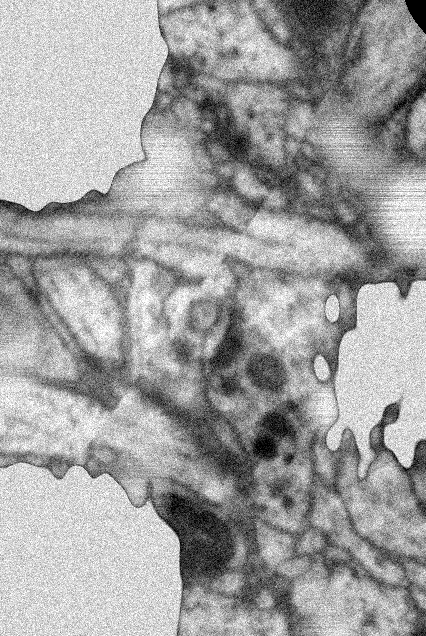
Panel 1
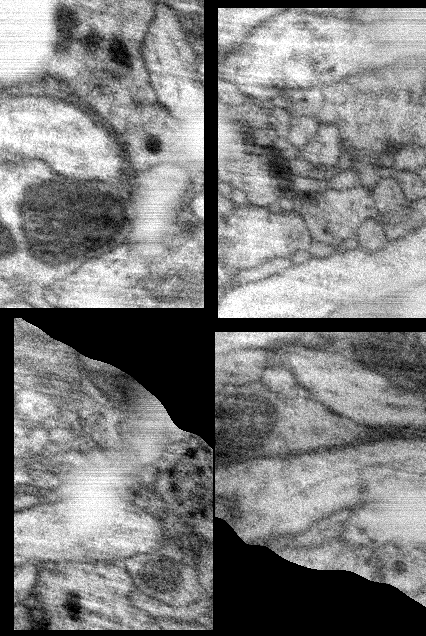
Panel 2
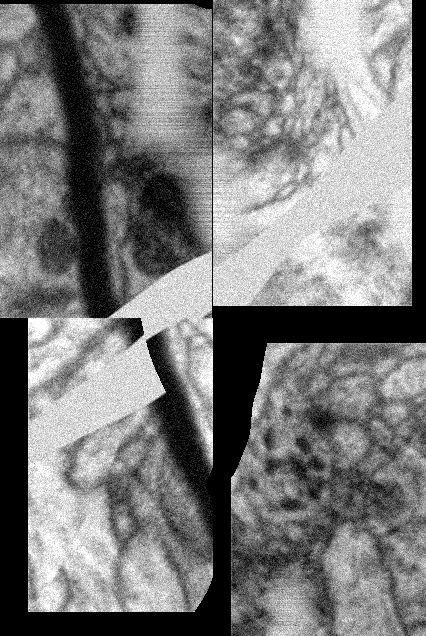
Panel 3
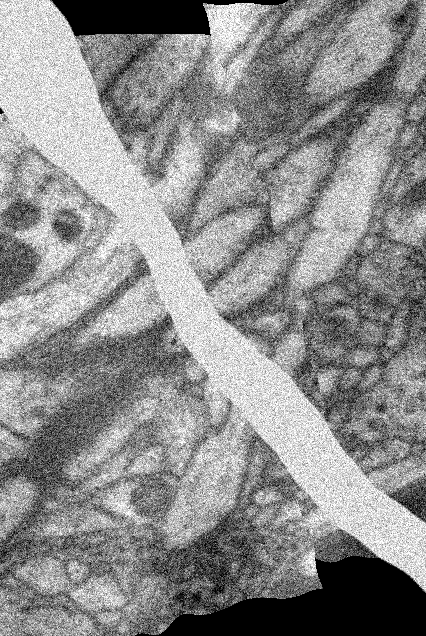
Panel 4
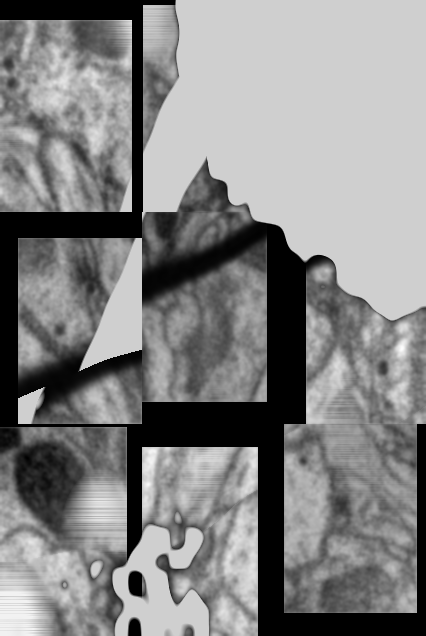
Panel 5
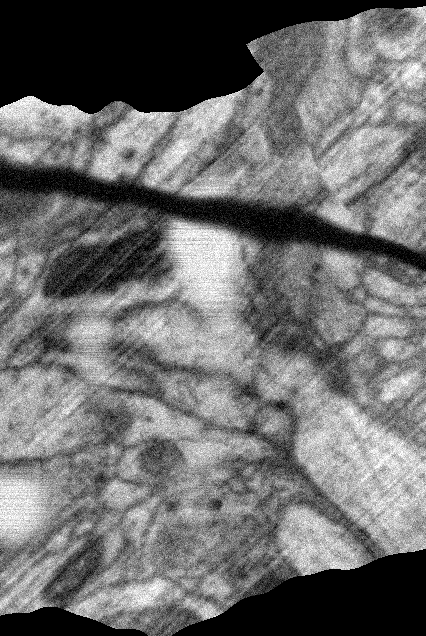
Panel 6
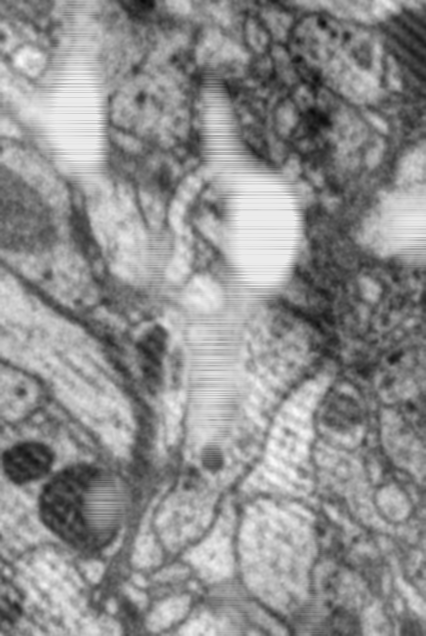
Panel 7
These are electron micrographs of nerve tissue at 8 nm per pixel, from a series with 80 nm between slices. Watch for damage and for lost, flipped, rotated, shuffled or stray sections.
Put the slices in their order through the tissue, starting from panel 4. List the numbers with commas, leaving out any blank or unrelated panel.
4, 2, 3, 1, 7, 5, 6

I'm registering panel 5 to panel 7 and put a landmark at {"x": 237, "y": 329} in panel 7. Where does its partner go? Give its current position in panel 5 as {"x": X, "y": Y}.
{"x": 221, "y": 299}

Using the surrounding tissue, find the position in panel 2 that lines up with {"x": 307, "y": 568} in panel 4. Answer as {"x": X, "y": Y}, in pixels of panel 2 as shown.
{"x": 111, "y": 405}

